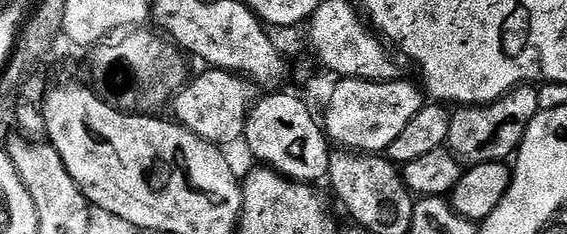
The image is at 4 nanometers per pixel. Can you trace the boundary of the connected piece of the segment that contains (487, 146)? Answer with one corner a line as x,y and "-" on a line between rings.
519,85
517,89
510,90
506,96
491,105
459,108
458,114
455,112
451,116
448,127
446,145
451,153
460,162
469,163
471,166
493,161
505,162
513,158
522,145
524,135
528,131
528,123
532,123
532,119
540,112
538,93
534,89
537,88

